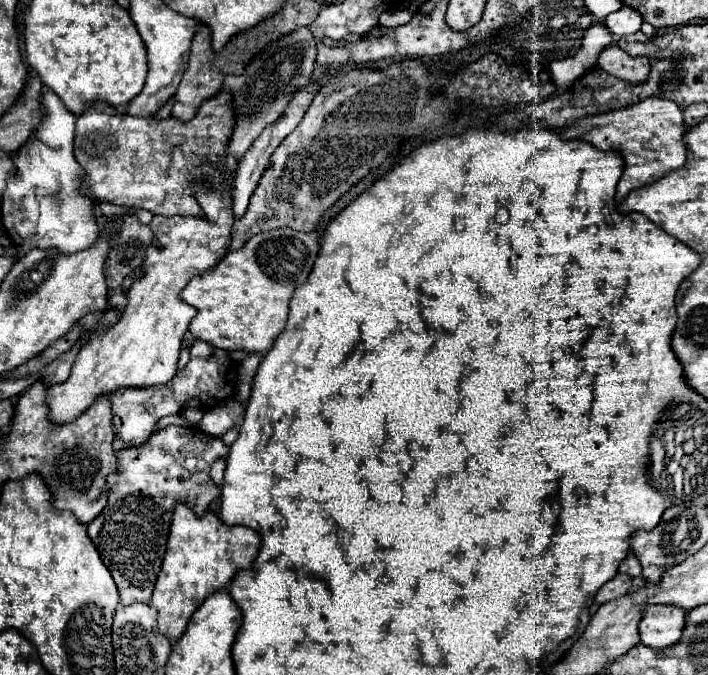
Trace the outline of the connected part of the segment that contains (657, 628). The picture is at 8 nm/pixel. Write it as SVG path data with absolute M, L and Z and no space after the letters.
M646 605L640 621L642 645L664 649L676 645L682 637L686 611L672 605Z

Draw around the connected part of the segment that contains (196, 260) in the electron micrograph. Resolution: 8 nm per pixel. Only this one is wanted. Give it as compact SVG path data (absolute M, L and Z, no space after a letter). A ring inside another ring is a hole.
M194 183L196 199L202 205L204 217L162 217L154 215L150 227L154 241L142 263L144 275L128 291L128 305L122 319L108 333L94 333L90 341L76 355L68 381L52 385L46 391L48 419L54 425L66 425L80 417L100 395L112 395L122 387L152 387L168 383L176 369L182 339L188 331L196 309L182 303L180 291L186 283L216 267L230 245L230 231L234 225L230 193L222 195L202 183Z

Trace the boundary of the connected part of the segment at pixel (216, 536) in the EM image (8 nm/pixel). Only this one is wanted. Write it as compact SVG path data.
M178 503L174 507L168 547L164 555L164 565L158 575L150 605L158 609L158 629L160 633L174 641L186 631L192 613L202 605L202 601L226 589L234 575L242 569L250 569L260 549L260 537L248 527L226 527L216 513L206 511L204 517L196 517L190 507Z

